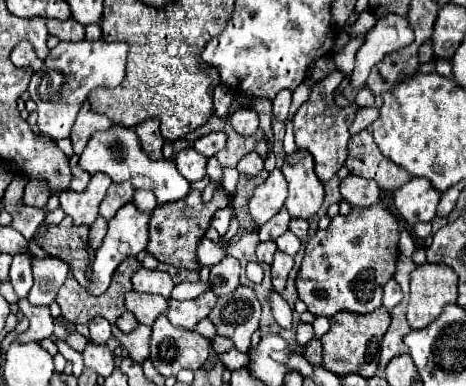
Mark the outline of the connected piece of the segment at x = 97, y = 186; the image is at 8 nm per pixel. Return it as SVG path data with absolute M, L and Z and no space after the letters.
M96 173L82 193L76 191L60 193L60 207L64 209L66 215L70 215L76 221L76 225L92 225L92 221L96 221L98 217L98 207L106 197L110 183L112 179L108 175Z

